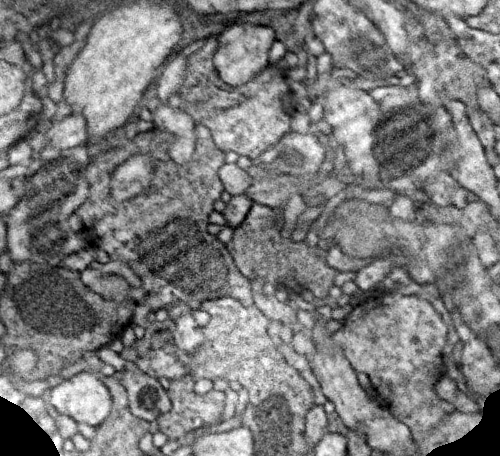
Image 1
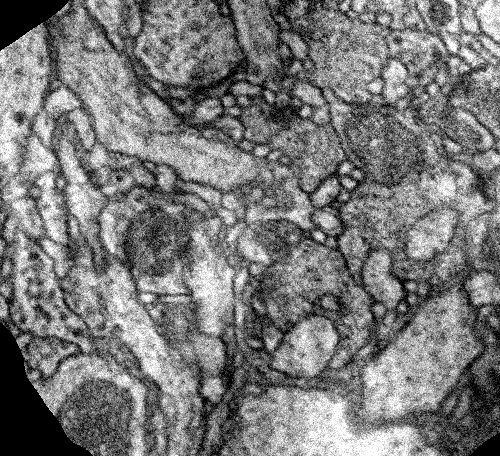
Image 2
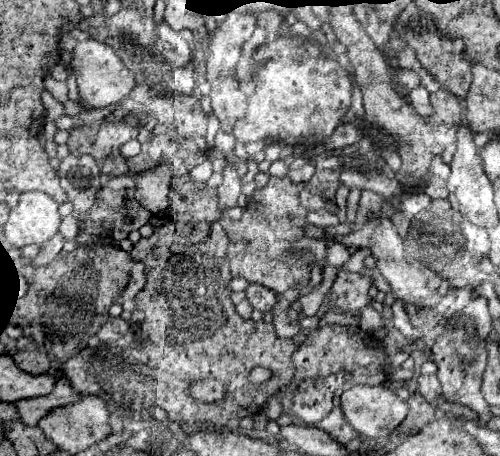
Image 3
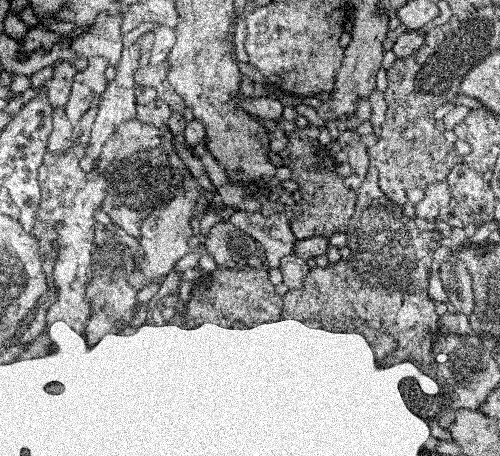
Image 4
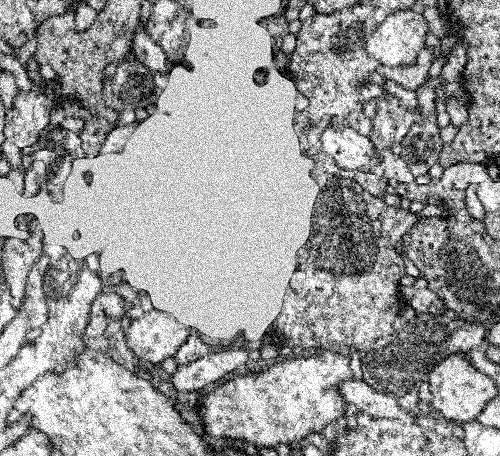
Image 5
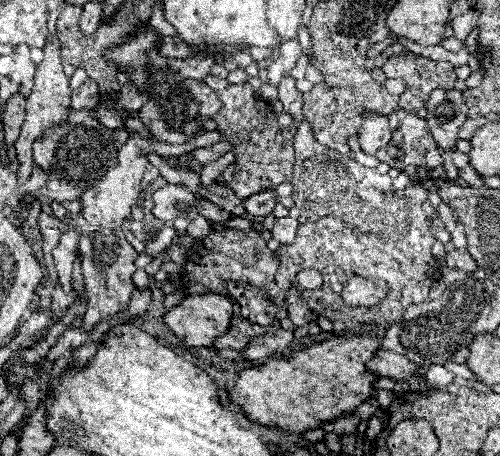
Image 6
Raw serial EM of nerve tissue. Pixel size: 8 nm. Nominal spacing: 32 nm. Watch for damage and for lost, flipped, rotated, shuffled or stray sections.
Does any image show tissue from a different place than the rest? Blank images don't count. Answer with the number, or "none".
none

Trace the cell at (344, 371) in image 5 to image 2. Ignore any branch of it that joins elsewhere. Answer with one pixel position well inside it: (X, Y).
(418, 368)

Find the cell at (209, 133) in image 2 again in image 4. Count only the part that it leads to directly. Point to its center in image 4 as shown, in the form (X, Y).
(202, 67)

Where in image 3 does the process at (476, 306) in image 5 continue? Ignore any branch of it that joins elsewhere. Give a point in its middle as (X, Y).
(68, 301)

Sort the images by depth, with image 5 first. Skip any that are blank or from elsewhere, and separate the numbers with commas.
5, 3, 6, 1, 4, 2

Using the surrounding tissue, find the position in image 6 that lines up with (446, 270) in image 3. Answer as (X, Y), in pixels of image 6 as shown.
(76, 184)

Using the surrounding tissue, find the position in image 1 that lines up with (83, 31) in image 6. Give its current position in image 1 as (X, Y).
(481, 236)

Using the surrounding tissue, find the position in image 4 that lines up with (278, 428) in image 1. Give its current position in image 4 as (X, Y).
(440, 64)

